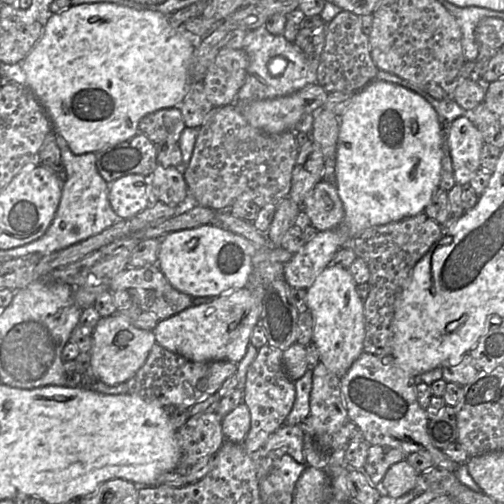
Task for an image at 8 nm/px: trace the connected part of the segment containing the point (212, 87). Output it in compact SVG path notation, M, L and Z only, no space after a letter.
M220 49L202 81L205 95L213 108L233 104L244 84L248 56L243 49Z

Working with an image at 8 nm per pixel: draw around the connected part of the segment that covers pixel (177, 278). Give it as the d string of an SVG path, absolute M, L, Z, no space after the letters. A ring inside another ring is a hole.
M213 224L171 232L160 240L158 268L168 282L191 298L218 297L246 287L253 270L254 245Z

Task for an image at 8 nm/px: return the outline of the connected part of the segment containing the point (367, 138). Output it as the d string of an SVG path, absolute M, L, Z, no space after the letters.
M373 80L367 86L360 91L353 94L353 98L349 107L345 110L342 116L339 118L339 133L336 148L336 181L335 185L337 193L342 201L344 208L344 218L342 223L334 229L319 231L316 236L309 242L307 242L299 251L297 251L293 257L284 264L284 276L286 282L291 288L303 288L308 289L312 286L319 274L330 265L336 252L342 247L351 247L351 242L356 237L360 236L366 229L385 225L390 222L401 221L403 219L413 217L422 213L425 207L430 202L433 192L439 187L440 173L442 167L443 151L442 145L444 140L445 124L438 116L435 109L428 103L421 95L409 90L399 84Z

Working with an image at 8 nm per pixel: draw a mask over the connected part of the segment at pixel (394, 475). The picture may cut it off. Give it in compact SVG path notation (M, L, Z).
M406 459L401 460L387 470L380 483L382 493L393 498L401 497L415 488L419 475Z

